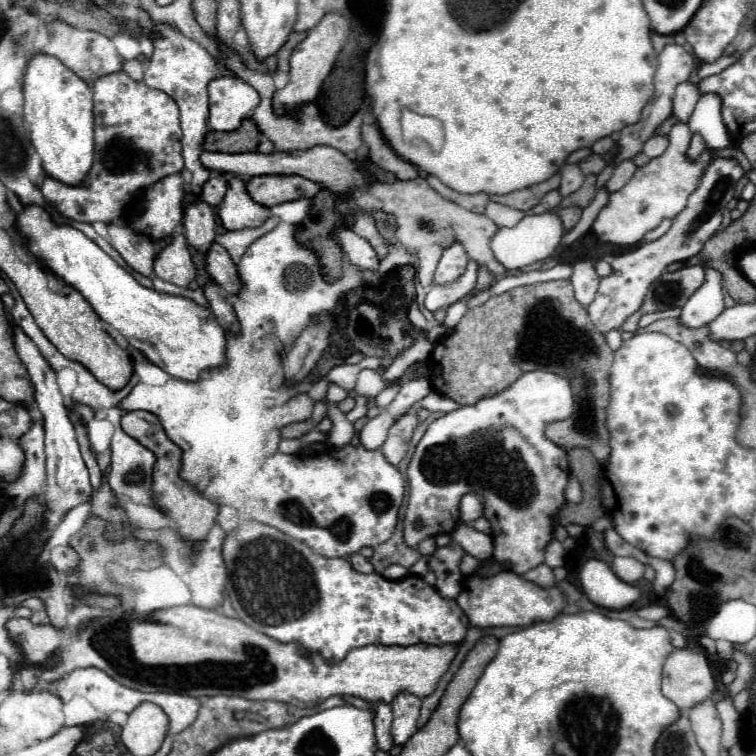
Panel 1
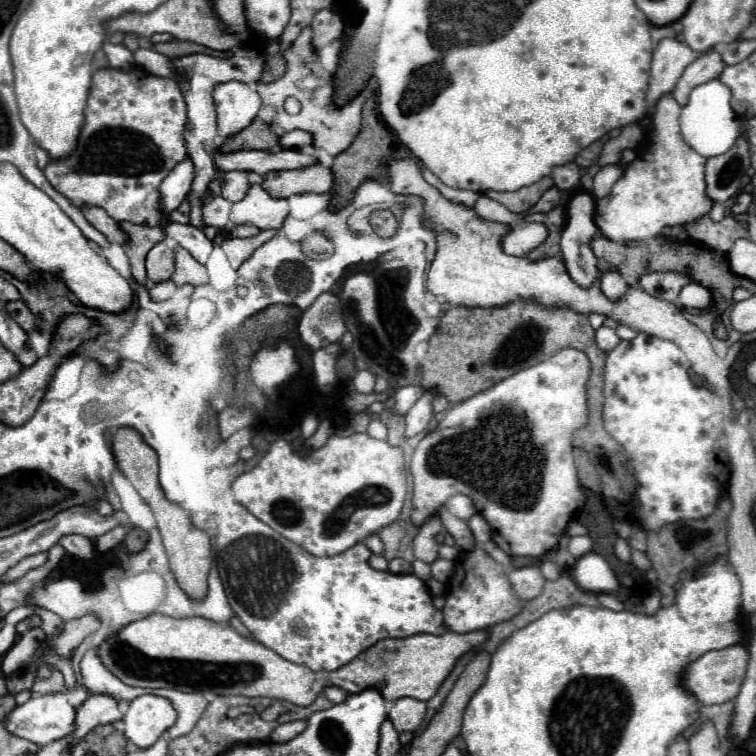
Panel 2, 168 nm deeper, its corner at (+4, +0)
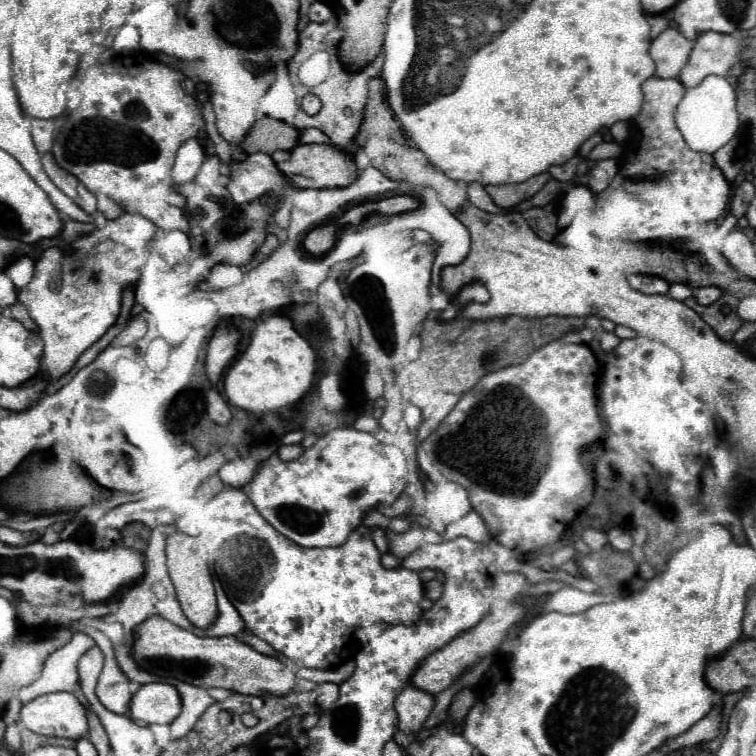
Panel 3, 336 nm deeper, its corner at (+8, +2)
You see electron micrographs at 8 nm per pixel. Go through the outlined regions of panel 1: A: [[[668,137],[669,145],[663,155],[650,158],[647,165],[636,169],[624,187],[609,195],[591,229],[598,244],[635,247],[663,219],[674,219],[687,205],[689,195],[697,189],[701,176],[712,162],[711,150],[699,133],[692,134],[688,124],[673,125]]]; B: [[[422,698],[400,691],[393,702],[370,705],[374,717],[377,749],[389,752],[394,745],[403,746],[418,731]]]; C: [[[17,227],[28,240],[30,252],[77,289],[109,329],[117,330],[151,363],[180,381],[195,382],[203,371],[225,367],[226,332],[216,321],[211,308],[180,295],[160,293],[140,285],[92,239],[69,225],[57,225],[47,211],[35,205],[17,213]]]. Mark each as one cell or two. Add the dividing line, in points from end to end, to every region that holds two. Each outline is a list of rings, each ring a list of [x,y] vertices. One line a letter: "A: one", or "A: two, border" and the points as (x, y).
A: two, border (692, 134), (686, 149), (686, 156), (690, 160), (695, 161), (706, 150), (710, 152)
B: two, border (391, 704), (391, 724), (389, 730), (391, 741), (394, 744)
C: one

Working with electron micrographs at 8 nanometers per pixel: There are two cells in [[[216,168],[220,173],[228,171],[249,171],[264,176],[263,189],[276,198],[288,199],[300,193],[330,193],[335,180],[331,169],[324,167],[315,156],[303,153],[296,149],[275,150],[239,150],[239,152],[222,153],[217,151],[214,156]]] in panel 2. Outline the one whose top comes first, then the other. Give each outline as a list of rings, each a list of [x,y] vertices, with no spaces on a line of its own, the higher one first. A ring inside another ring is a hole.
[[[296,149],[275,150],[239,150],[239,152],[222,153],[214,156],[216,168],[220,173],[228,171],[249,171],[261,176],[270,171],[302,169],[317,163],[315,156]]]
[[[319,162],[302,169],[270,171],[262,182],[272,197],[285,199],[300,193],[330,193],[334,184],[334,173]]]

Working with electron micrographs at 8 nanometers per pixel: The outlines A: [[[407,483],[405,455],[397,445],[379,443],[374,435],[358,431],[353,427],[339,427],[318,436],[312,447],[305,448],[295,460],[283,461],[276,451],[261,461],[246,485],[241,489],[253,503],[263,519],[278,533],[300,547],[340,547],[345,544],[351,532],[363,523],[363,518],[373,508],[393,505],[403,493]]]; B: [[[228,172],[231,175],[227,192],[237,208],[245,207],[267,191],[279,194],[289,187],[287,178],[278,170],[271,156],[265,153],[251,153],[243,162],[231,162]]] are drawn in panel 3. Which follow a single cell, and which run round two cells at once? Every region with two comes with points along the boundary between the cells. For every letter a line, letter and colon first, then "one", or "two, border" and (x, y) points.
A: one
B: one

